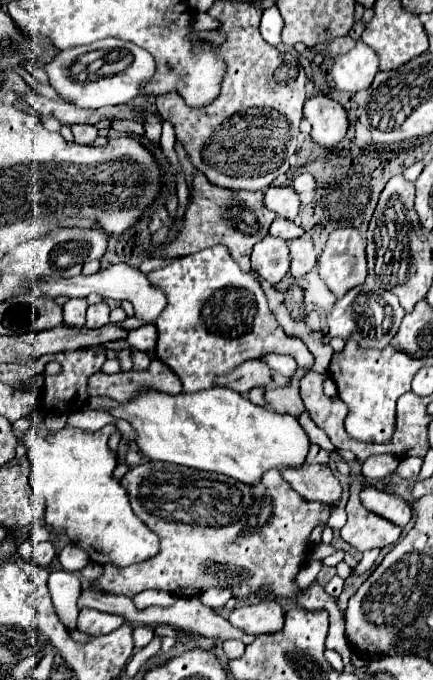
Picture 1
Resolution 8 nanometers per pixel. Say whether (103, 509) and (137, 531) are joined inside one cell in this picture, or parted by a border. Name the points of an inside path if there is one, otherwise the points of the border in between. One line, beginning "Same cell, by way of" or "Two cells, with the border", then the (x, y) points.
Same cell, by way of (122, 516)

